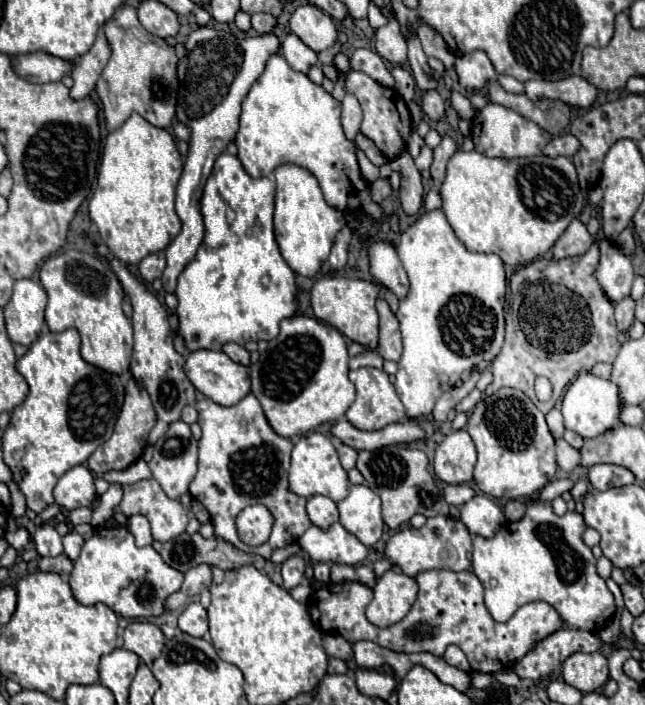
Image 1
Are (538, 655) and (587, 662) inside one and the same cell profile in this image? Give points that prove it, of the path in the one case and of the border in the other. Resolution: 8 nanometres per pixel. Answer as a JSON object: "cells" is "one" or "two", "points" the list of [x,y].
{"cells":"two","points":[[559,669],[561,664],[564,664],[564,661],[574,653],[595,653],[596,651],[602,651]]}

